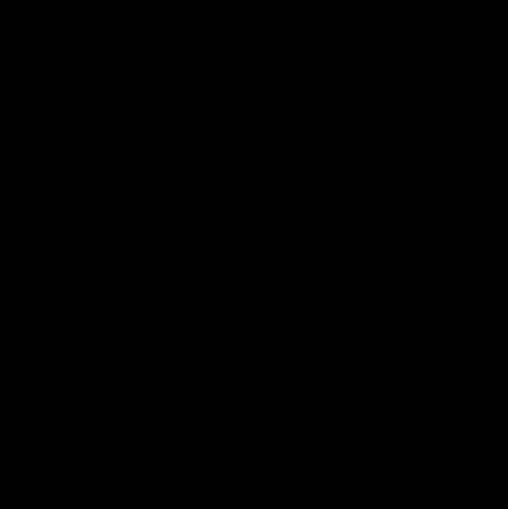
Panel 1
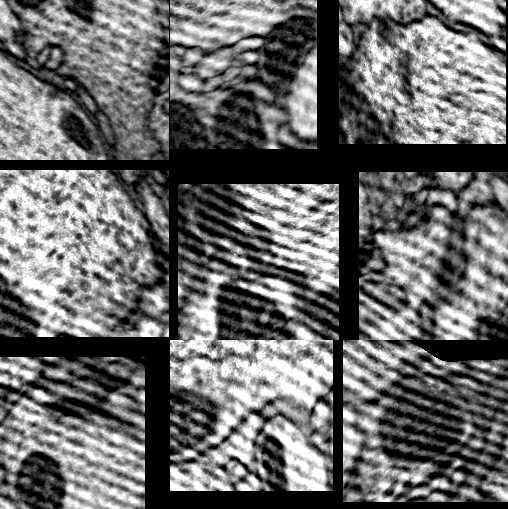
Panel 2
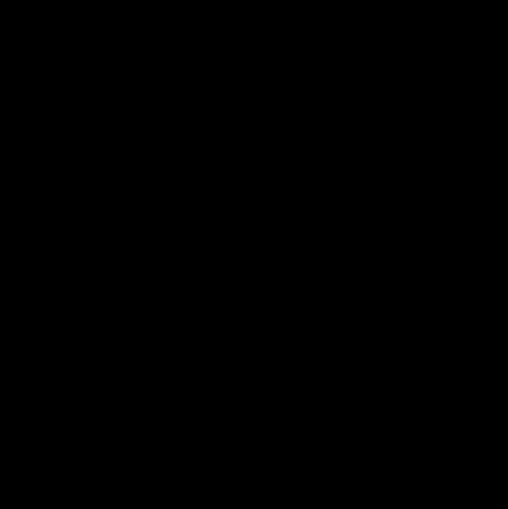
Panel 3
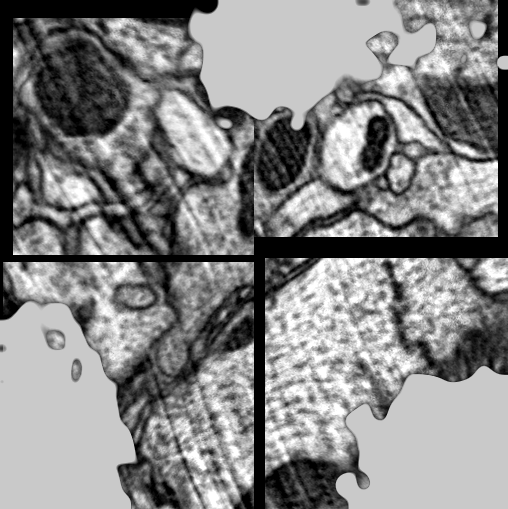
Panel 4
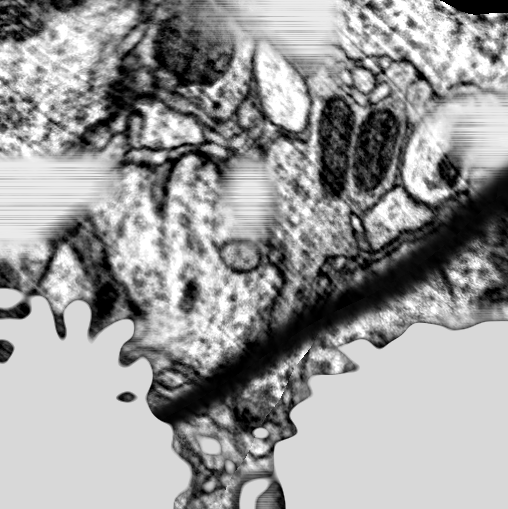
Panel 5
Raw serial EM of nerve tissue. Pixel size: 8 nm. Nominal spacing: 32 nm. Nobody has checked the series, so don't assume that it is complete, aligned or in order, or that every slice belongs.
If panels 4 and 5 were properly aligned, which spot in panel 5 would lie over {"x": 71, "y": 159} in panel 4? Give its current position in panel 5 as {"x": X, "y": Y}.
{"x": 181, "y": 105}

